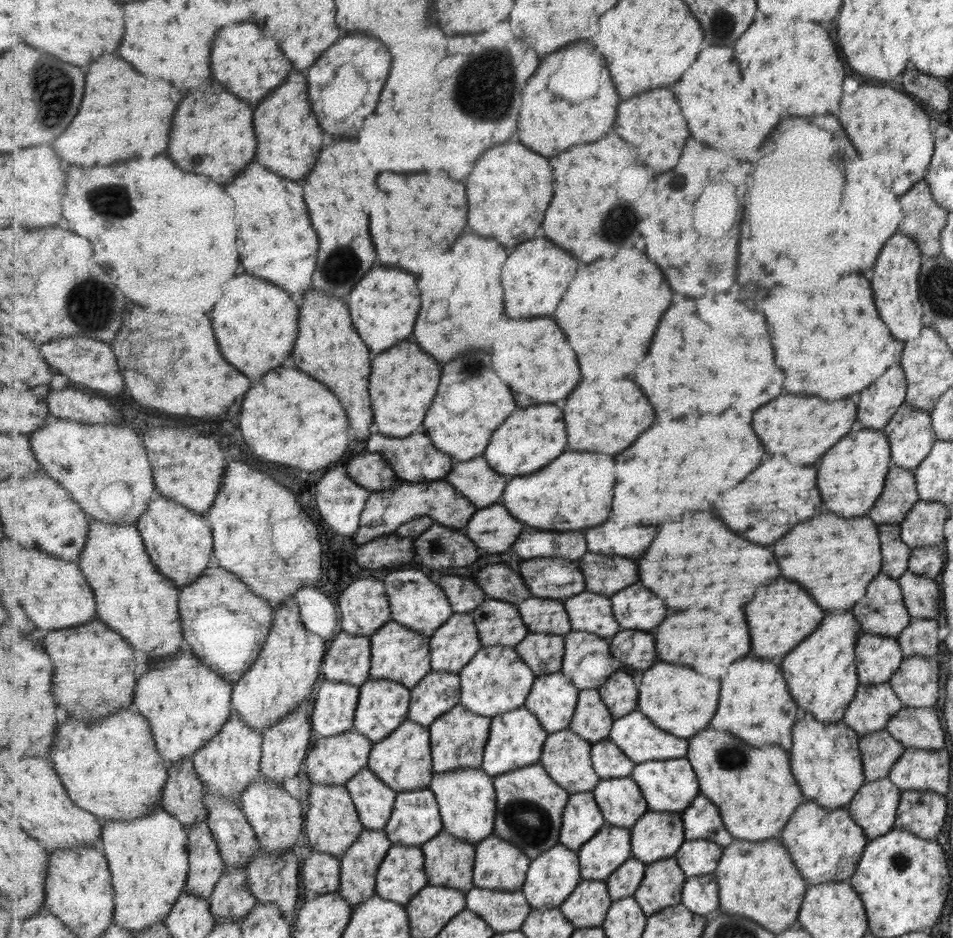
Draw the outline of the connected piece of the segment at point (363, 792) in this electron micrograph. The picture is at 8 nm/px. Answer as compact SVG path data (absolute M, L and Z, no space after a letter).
M368 767L355 775L345 786L355 801L360 821L365 828L381 830L388 826L396 805L396 790L385 784Z

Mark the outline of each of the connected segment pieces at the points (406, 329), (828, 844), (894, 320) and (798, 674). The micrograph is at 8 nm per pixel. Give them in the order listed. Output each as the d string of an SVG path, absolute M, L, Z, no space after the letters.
M377 264L361 284L349 296L349 308L353 312L353 322L357 324L357 332L373 352L383 352L401 340L407 340L413 334L421 298L417 288L417 278L413 274L401 270L389 270Z
M811 801L801 803L793 820L779 837L789 849L801 876L811 886L850 878L868 841L863 829L848 815L846 808L826 810Z
M895 232L885 240L881 254L875 260L873 276L869 280L873 292L873 304L877 308L881 322L895 340L903 342L917 338L923 327L920 321L922 310L917 284L917 275L921 266L920 256L920 250L913 240Z
M851 610L833 612L825 616L825 624L809 636L809 640L801 641L791 654L783 659L785 681L789 680L789 689L797 701L801 713L809 713L815 720L823 723L838 722L843 719L844 712L859 687L860 680L856 676L857 638L863 634L861 626L853 617Z

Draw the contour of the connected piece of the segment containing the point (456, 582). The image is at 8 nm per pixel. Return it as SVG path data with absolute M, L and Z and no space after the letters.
M443 576L438 583L444 588L454 613L471 614L480 607L488 598L488 594L471 578L463 576Z

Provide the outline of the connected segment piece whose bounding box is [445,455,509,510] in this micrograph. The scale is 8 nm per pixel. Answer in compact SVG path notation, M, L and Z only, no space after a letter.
M484 455L467 462L457 461L445 479L474 502L477 510L501 502L509 481L489 464Z

